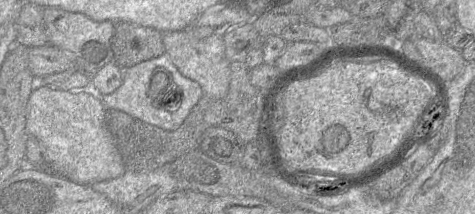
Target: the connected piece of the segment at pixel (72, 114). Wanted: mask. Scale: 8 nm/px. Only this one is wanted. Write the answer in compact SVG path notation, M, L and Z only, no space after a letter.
M38 81L26 109L26 131L42 144L48 163L57 176L80 185L91 185L122 176L126 168L105 123L101 96L83 90L64 91Z

